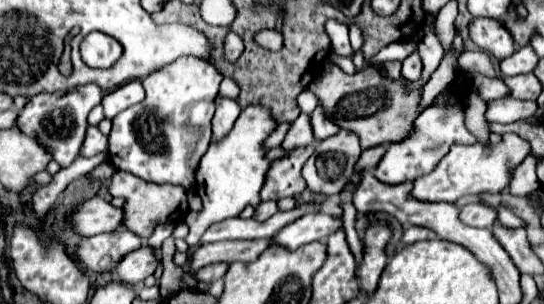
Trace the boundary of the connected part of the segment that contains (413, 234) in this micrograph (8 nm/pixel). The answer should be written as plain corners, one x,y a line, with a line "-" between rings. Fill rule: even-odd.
406,227
404,235
402,235
402,243
416,243
416,241
424,241
426,233
434,235
432,231
424,229
424,227

